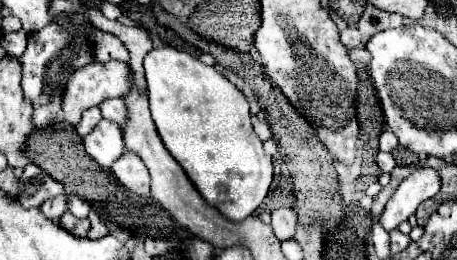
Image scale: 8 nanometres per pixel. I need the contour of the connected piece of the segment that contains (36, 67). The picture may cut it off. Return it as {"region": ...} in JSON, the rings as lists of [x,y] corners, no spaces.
{"region":[[[56,20],[48,26],[44,26],[36,34],[28,34],[28,48],[20,56],[22,62],[22,92],[34,106],[34,124],[36,128],[46,128],[54,122],[54,118],[60,114],[60,100],[66,88],[66,82],[70,74],[92,62],[90,44],[86,40],[78,40],[74,36],[68,36],[66,30],[60,30]]]}

